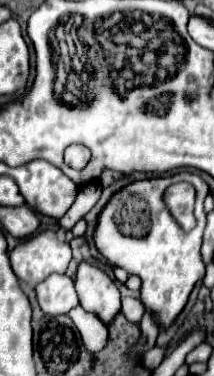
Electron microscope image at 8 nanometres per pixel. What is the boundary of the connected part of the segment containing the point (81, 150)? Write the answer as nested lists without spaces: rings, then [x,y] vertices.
[[[68,146],[64,152],[64,160],[68,166],[82,170],[90,160],[90,150],[86,146]]]

